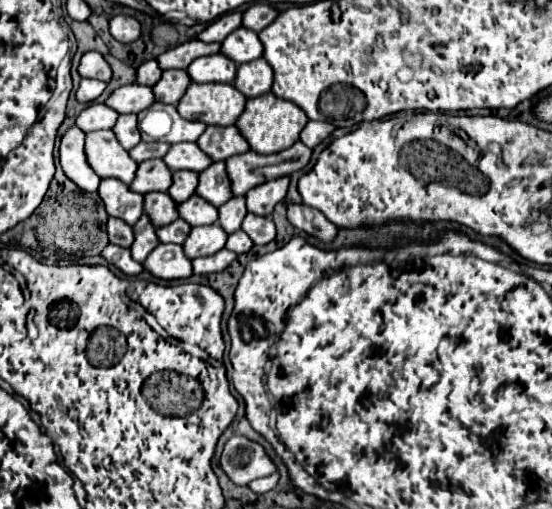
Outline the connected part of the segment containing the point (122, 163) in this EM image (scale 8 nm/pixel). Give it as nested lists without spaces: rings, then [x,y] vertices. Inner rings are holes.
[[[112,129],[86,133],[86,157],[100,177],[116,177],[126,185],[136,177],[138,163],[130,159],[130,153],[118,143]]]

